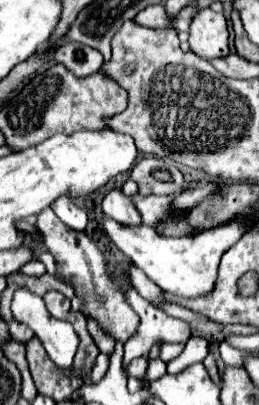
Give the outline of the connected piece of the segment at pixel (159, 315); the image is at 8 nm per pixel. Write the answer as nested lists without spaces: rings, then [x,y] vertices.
[[[134,287],[126,291],[126,299],[138,313],[140,325],[138,333],[128,341],[128,345],[124,345],[124,365],[130,363],[134,357],[146,357],[150,347],[160,339],[166,343],[182,343],[188,341],[188,337],[192,335],[190,327],[184,321],[168,317],[164,311],[150,305],[136,293]]]

